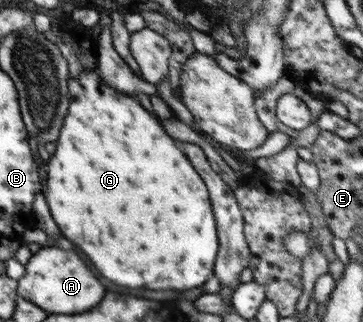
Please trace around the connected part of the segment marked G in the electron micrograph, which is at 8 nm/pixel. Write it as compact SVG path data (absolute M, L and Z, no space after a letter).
M97 59L96 66L92 67L88 70L83 70L76 78L68 80L68 92L70 95L70 104L68 105L68 112L66 113L63 129L61 129L61 137L57 139L57 151L55 151L55 155L53 155L53 159L51 159L51 163L49 163L49 185L47 185L47 203L49 203L49 209L51 209L51 215L53 215L53 219L57 221L57 225L59 225L59 229L61 229L61 233L63 233L63 237L67 237L67 239L71 239L71 241L75 241L77 243L77 247L91 259L91 263L99 269L99 273L105 277L105 279L109 279L109 281L113 281L115 285L119 285L119 287L131 287L131 289L177 289L177 291L185 291L185 289L193 289L193 287L203 286L205 281L207 281L211 276L214 275L214 261L216 260L216 255L219 249L219 239L217 234L217 227L215 218L213 217L214 213L211 206L211 201L209 198L209 190L203 179L199 175L197 175L197 171L193 169L193 165L189 162L189 159L181 153L181 149L173 143L173 139L169 137L167 131L161 126L161 123L155 118L154 113L150 113L143 107L143 105L139 102L139 100L130 94L125 94L115 90L115 88L107 86L107 84L101 81L99 78L99 72L97 69Z

